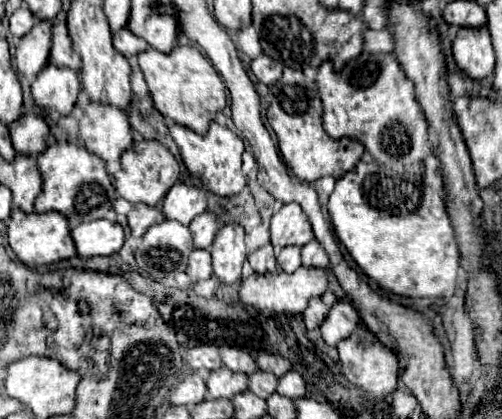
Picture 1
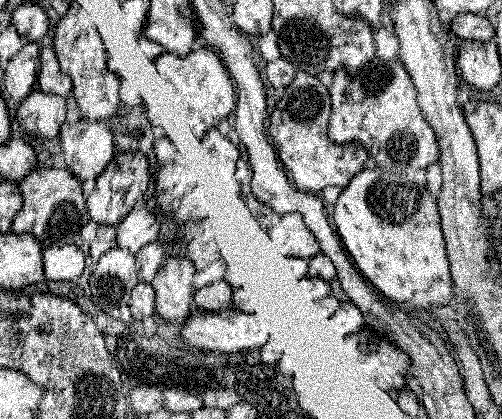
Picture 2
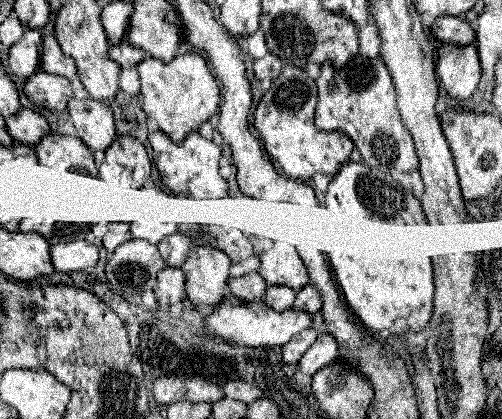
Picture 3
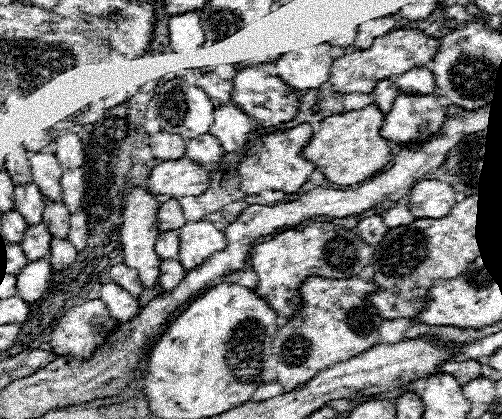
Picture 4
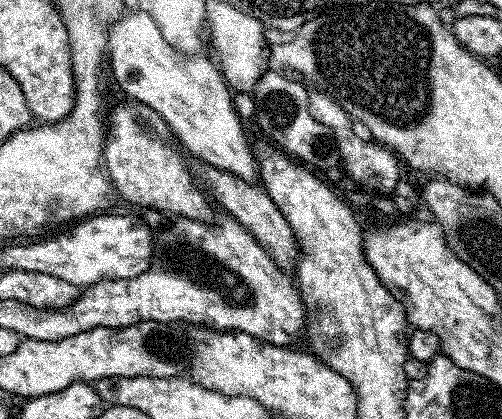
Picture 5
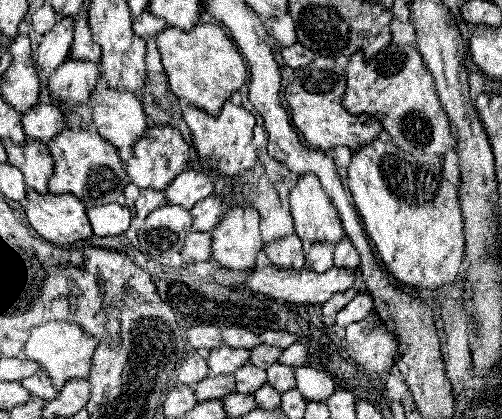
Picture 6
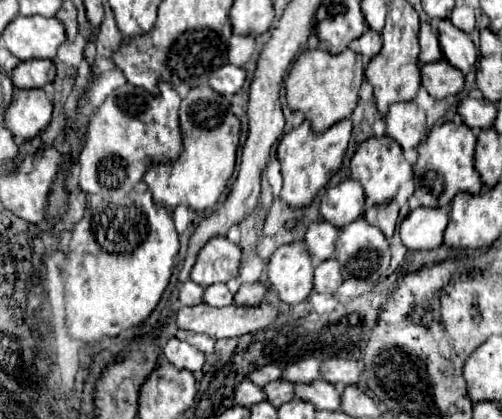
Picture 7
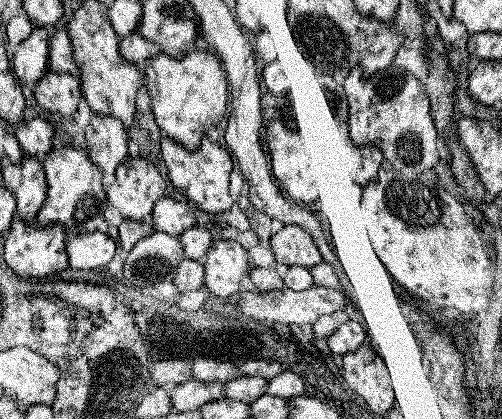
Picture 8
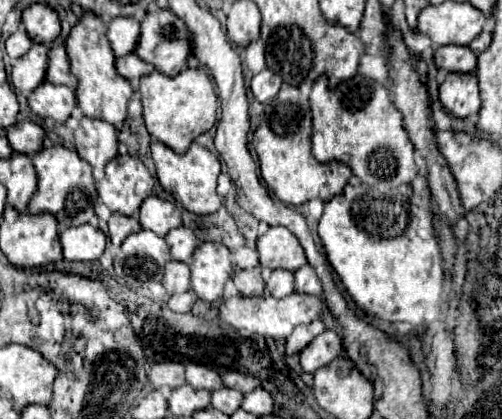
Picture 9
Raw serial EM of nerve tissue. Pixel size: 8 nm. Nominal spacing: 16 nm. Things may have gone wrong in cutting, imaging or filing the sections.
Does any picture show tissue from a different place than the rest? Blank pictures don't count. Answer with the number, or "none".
5

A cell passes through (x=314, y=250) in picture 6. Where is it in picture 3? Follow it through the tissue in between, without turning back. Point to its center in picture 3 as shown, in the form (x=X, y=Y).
(x=280, y=299)

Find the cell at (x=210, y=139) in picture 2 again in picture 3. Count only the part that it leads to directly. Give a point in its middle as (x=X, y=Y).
(x=187, y=169)

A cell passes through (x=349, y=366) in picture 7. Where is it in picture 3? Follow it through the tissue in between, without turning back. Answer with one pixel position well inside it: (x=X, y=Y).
(x=166, y=391)

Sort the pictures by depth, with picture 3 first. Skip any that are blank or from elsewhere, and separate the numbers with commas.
3, 2, 4, 6, 1, 9, 8, 7

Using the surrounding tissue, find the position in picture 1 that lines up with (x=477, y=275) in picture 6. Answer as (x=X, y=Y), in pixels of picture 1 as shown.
(x=475, y=284)

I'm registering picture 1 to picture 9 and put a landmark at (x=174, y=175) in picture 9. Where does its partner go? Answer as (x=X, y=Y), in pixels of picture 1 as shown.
(x=200, y=157)

